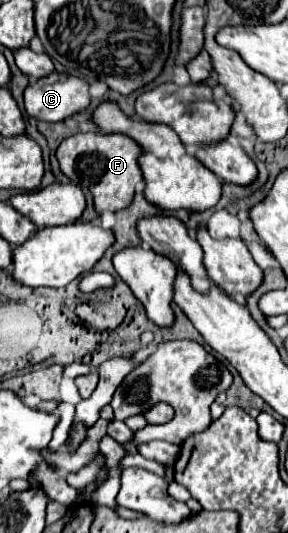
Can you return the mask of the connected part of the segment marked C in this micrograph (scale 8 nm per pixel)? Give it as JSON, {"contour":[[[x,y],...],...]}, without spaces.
{"contour":[[[52,72],[24,90],[28,116],[44,122],[62,122],[90,106],[88,84],[76,76]]]}

